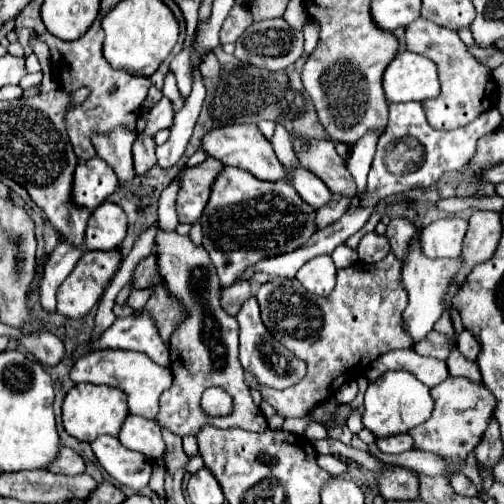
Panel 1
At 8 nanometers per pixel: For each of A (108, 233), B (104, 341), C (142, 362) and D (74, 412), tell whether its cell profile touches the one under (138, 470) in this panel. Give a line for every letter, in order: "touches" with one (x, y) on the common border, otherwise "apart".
A: apart
B: apart
C: apart
D: touches (102, 435)

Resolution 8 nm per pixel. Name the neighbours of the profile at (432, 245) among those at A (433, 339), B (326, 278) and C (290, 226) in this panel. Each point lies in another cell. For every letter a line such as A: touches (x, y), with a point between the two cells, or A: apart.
A: apart
B: apart
C: apart

